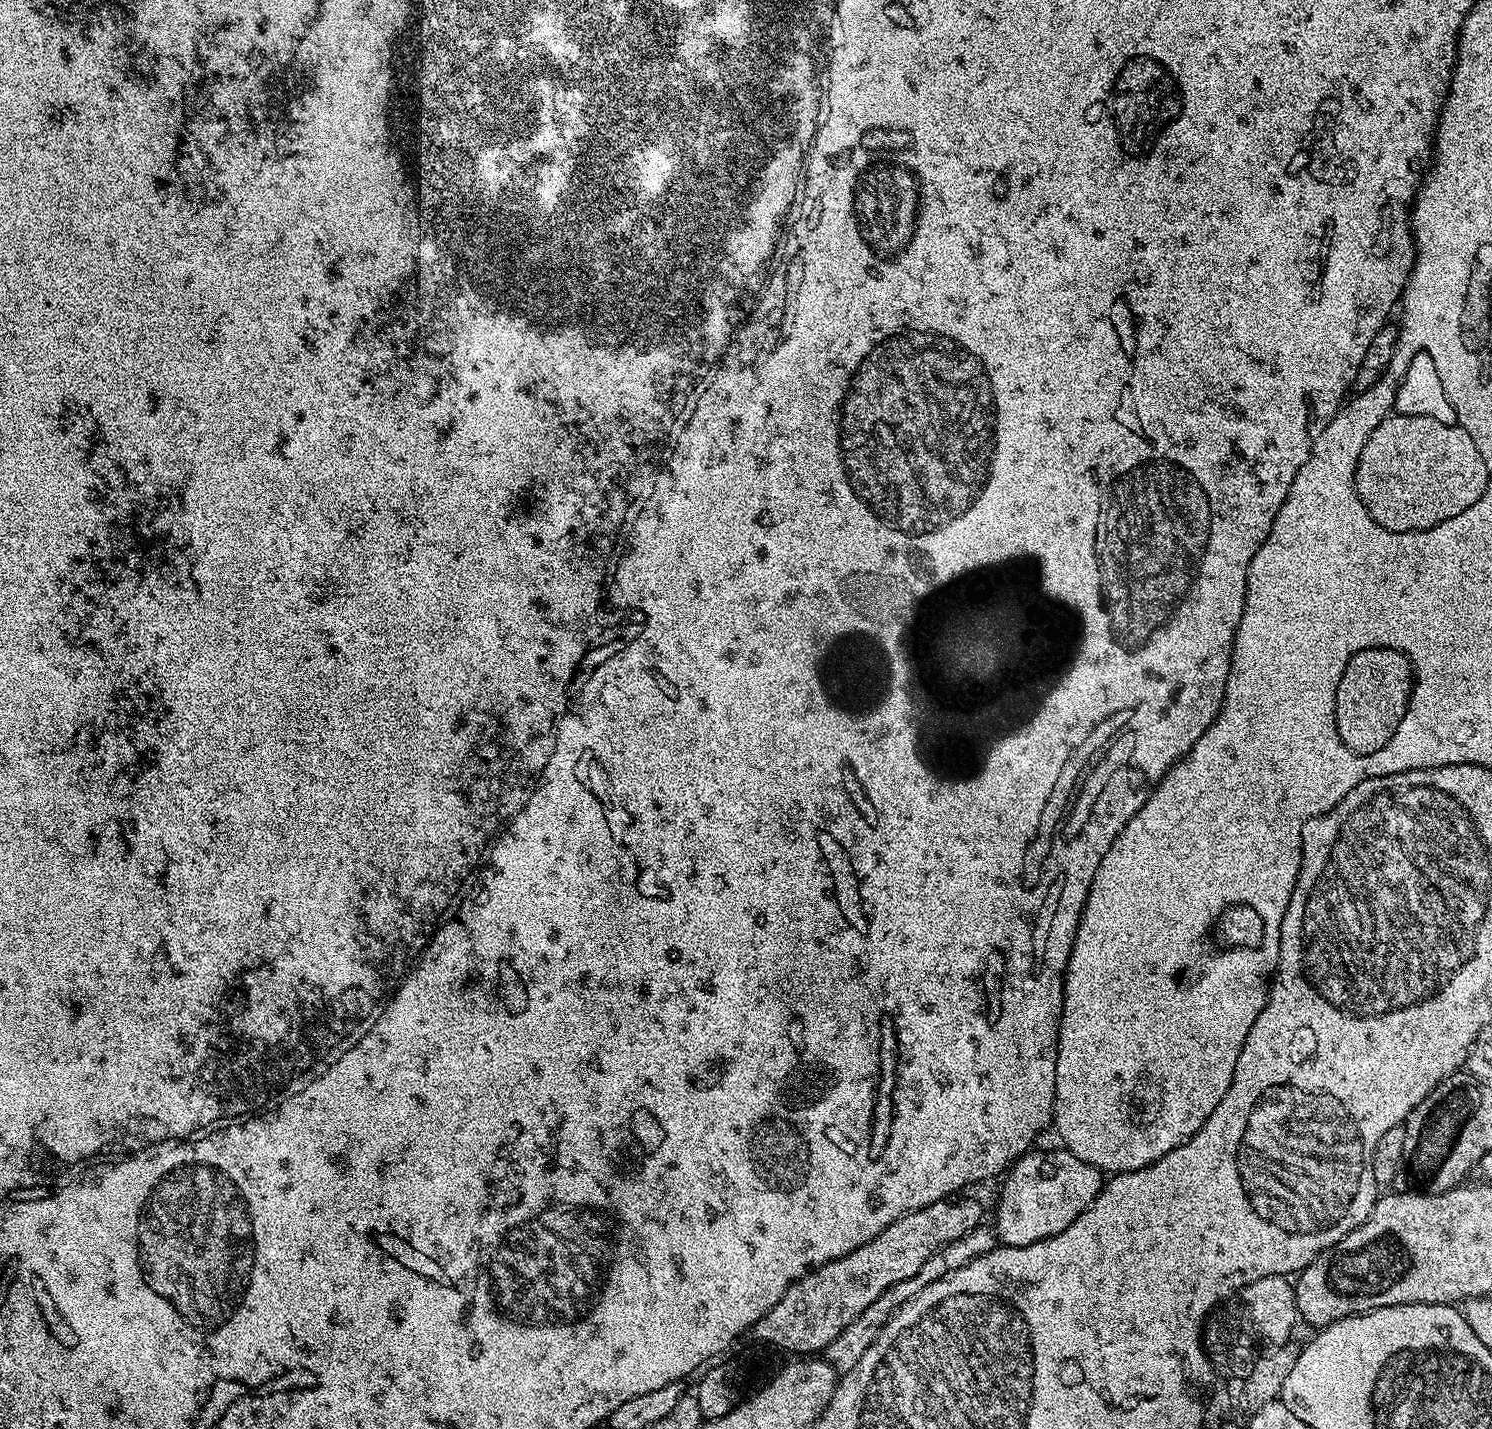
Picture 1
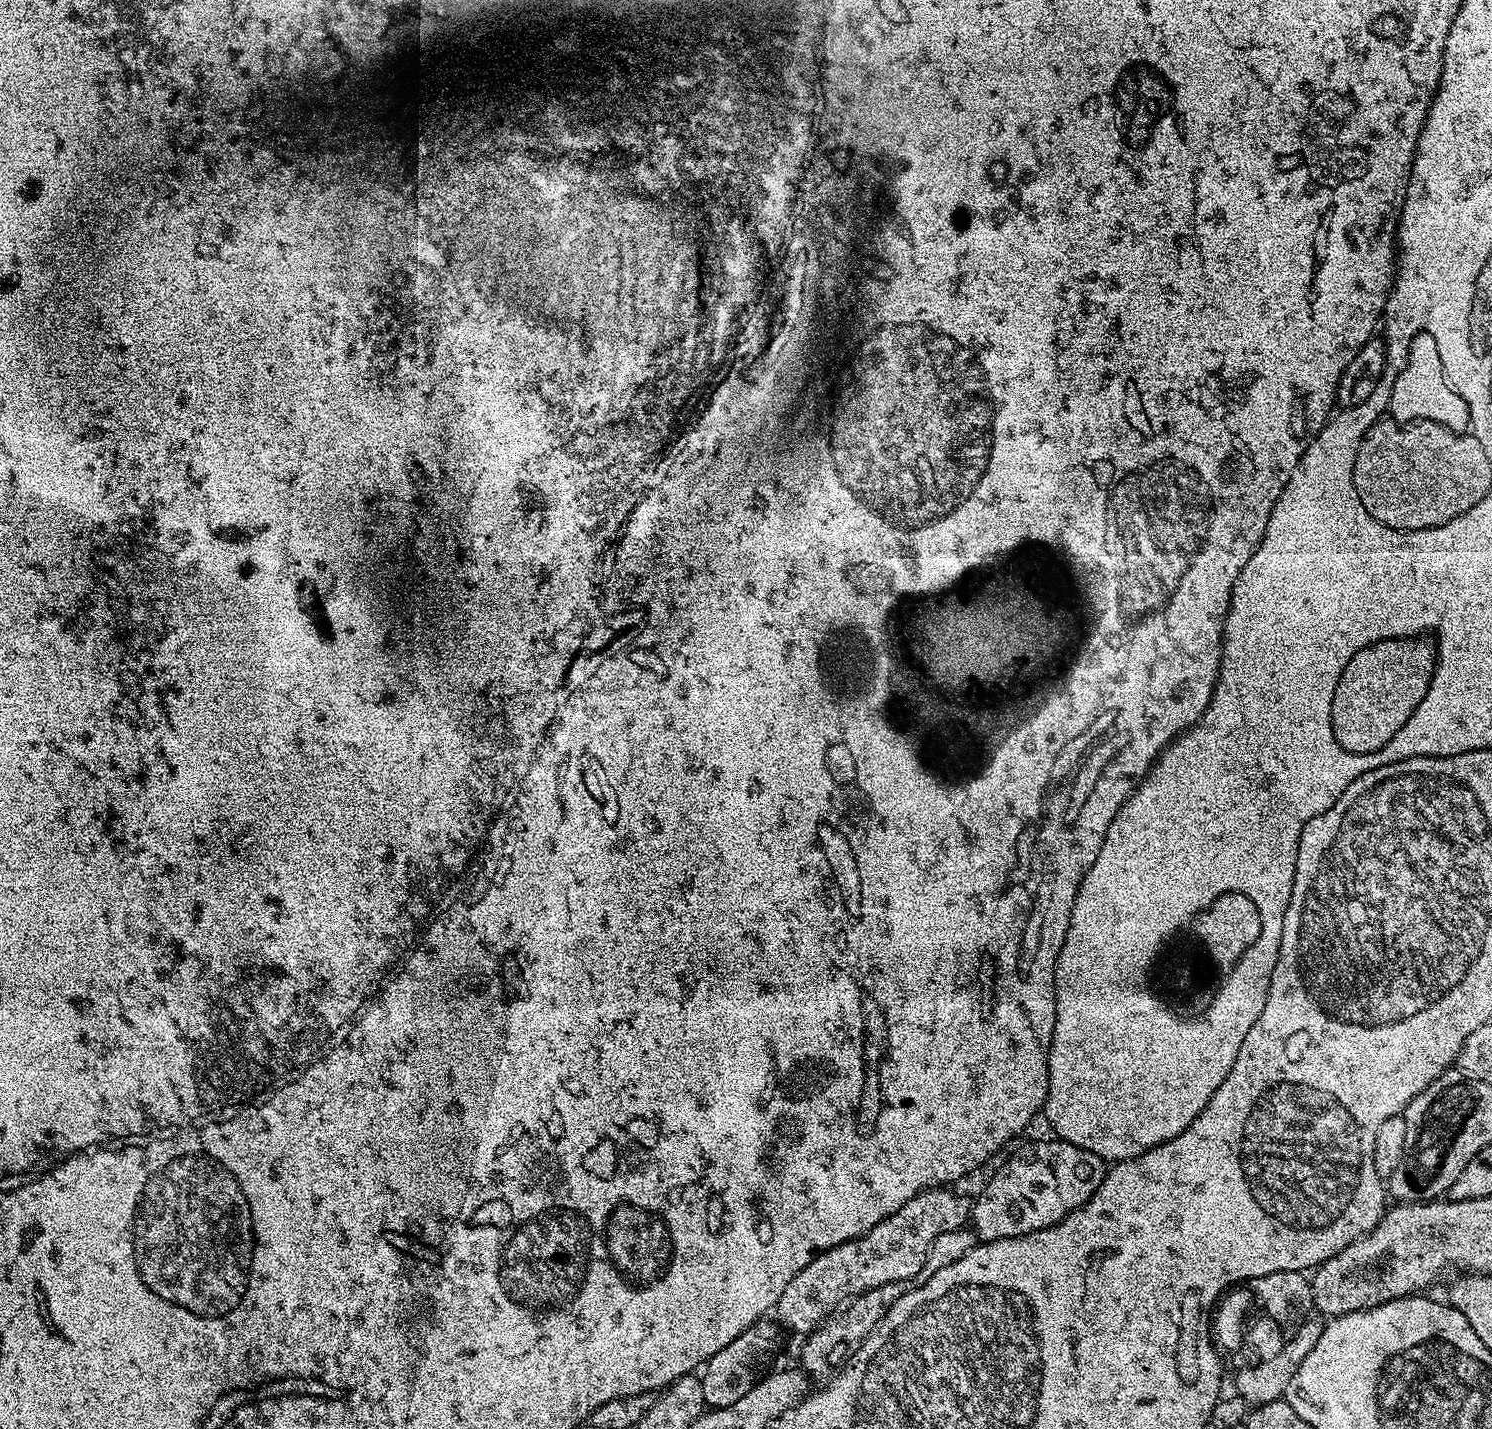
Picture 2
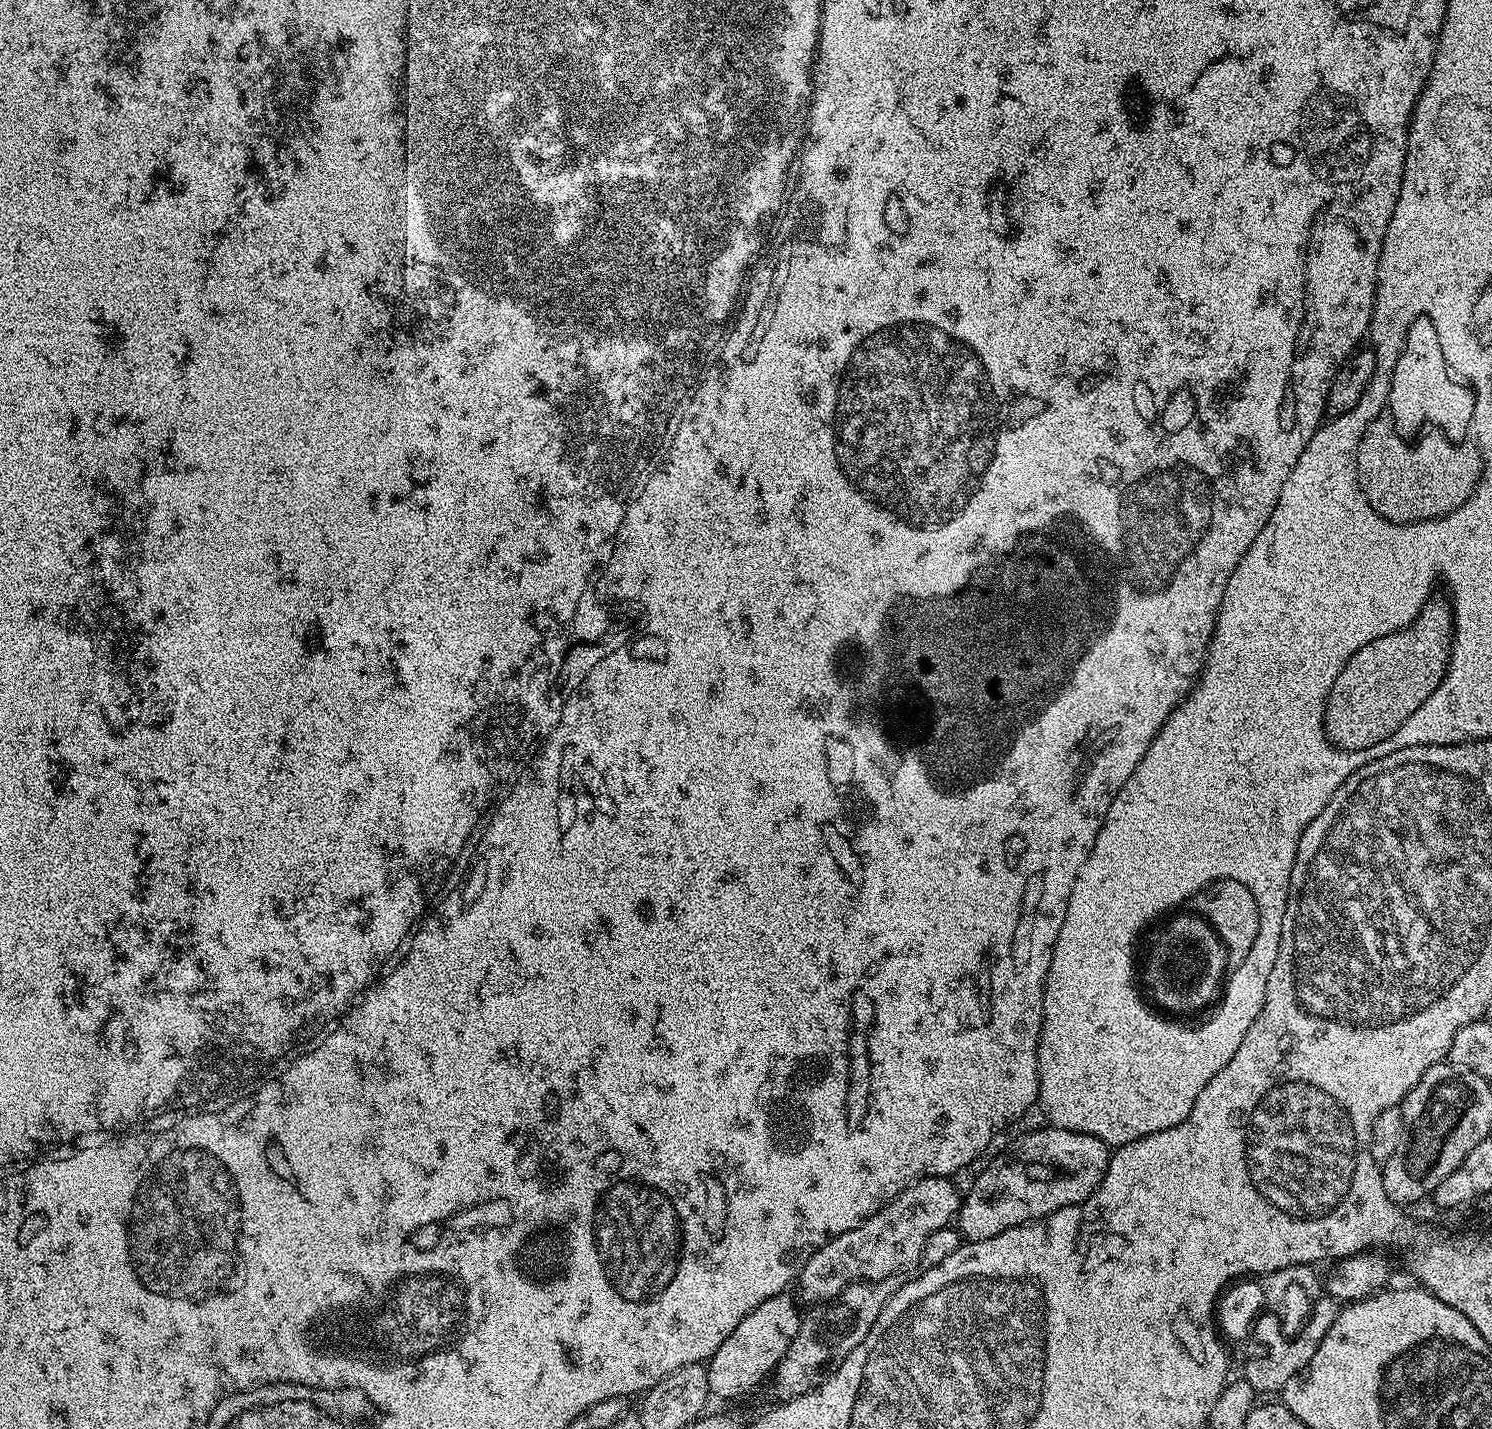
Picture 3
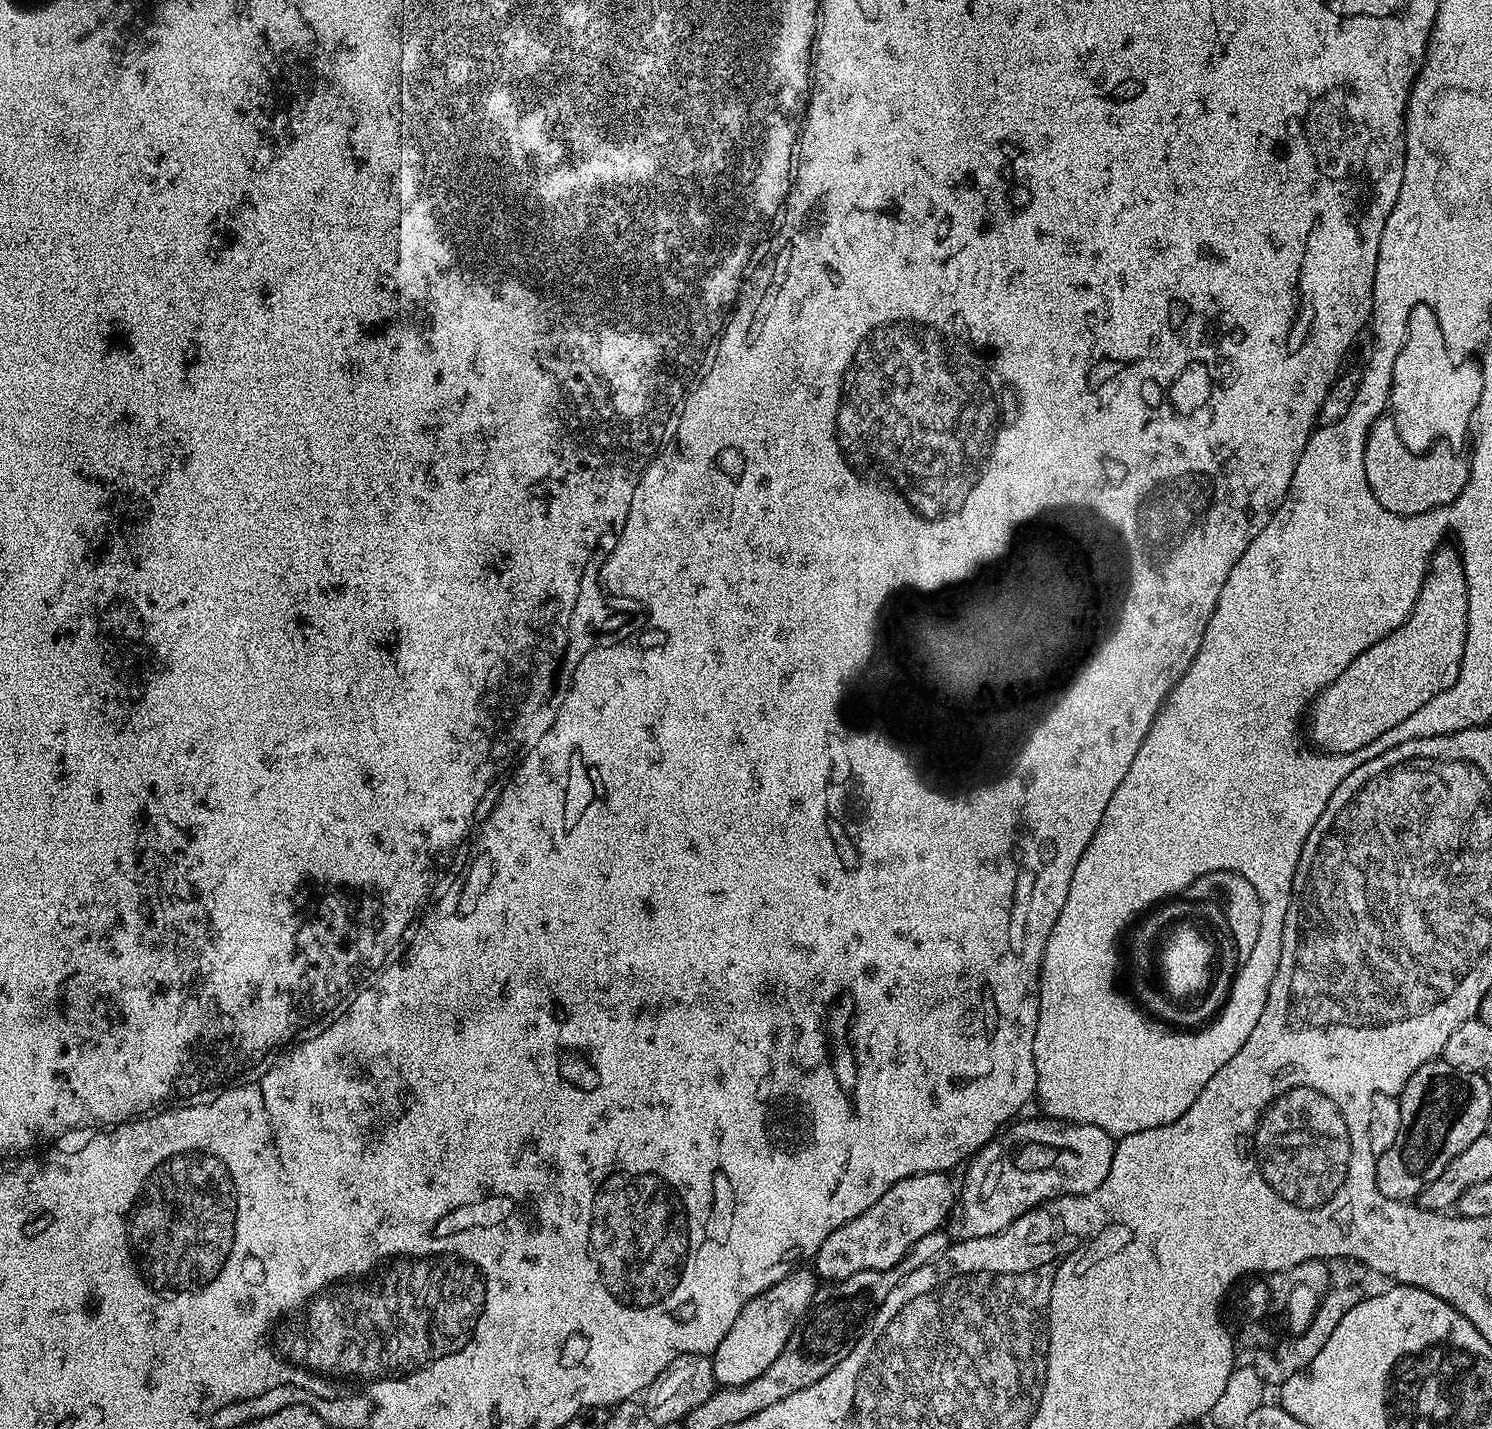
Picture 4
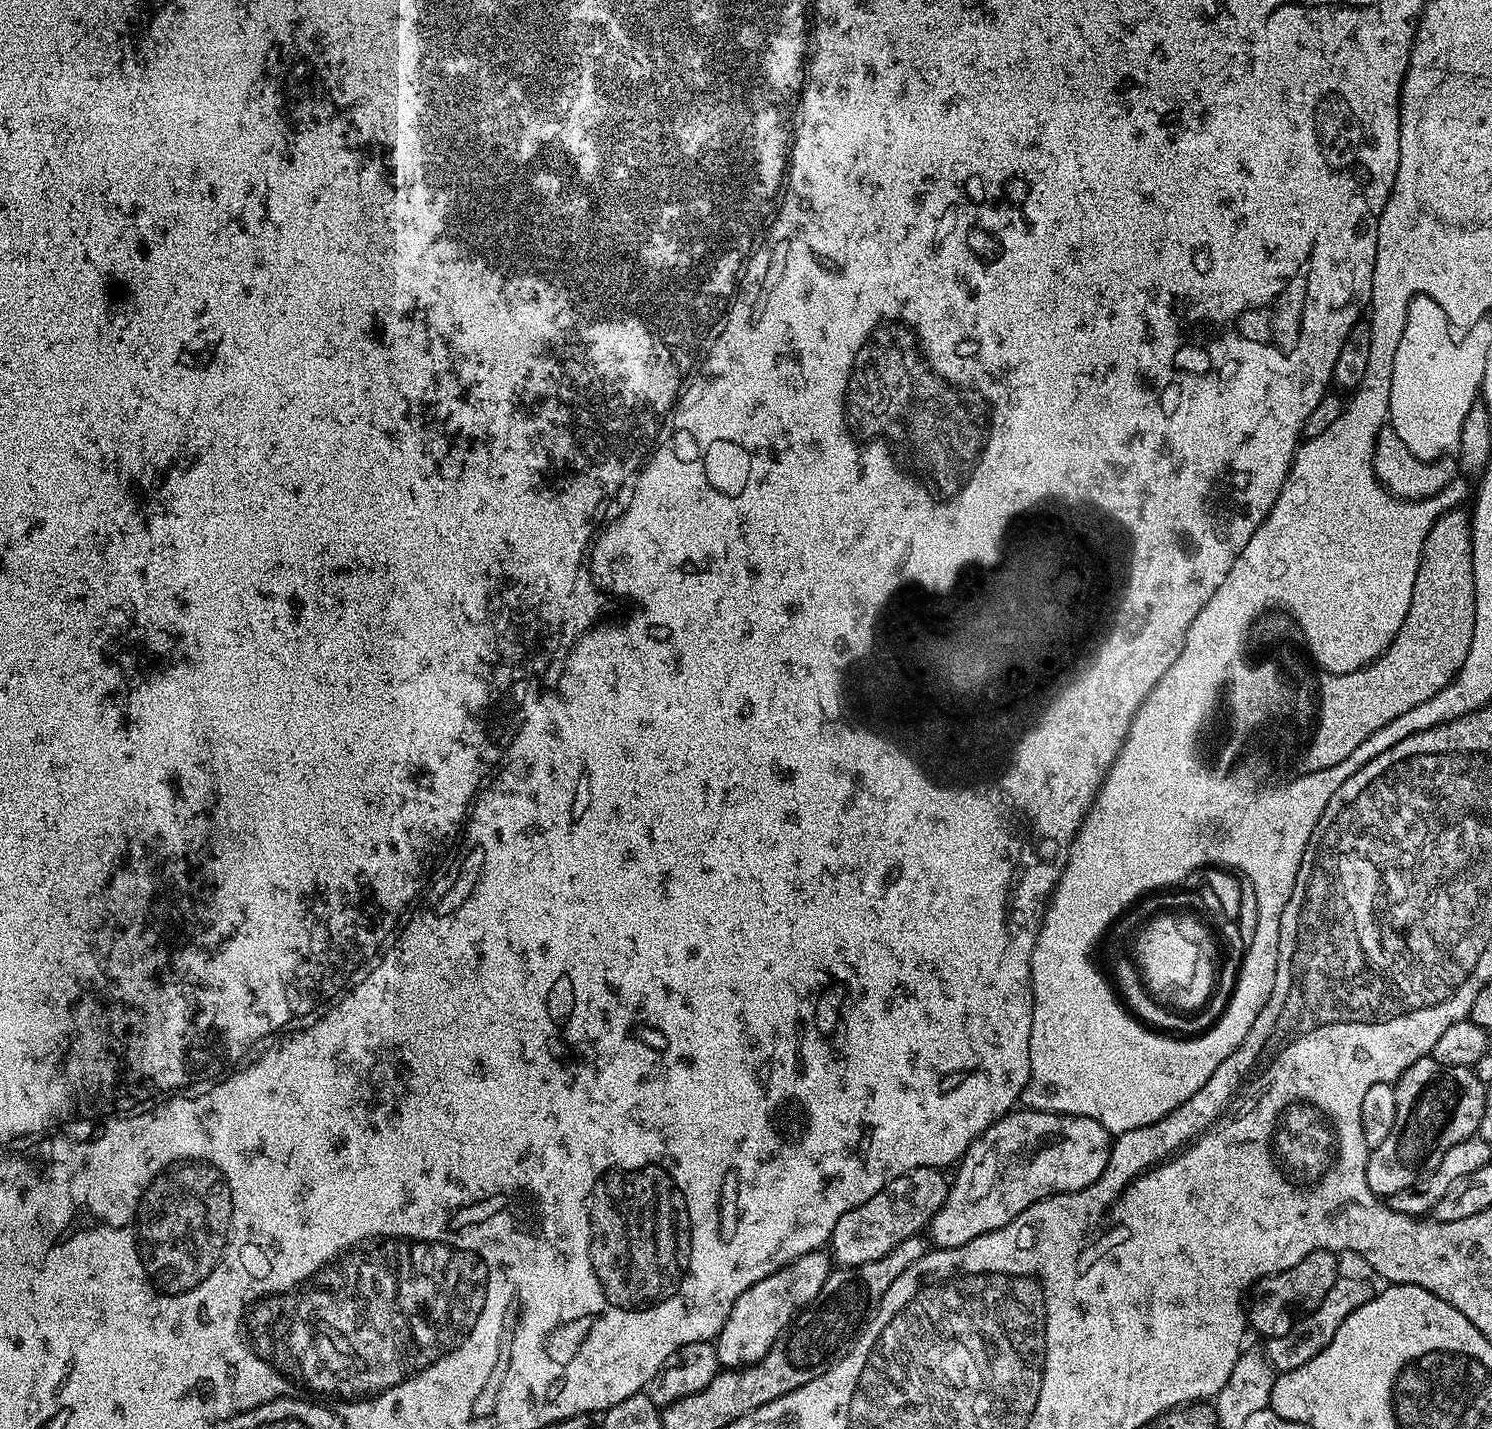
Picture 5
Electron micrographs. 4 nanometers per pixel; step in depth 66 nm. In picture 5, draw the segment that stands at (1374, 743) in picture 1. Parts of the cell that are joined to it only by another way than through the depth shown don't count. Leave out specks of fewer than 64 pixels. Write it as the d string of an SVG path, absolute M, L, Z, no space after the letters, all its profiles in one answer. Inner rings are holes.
M1456 520L1444 528L1444 532L1436 532L1430 526L1430 534L1426 534L1426 542L1422 546L1418 574L1414 578L1414 594L1410 602L1410 610L1404 614L1404 623L1400 625L1398 634L1391 637L1388 649L1383 649L1384 657L1380 664L1373 662L1362 668L1362 726L1326 726L1322 724L1316 740L1308 754L1308 766L1311 772L1321 772L1342 763L1336 756L1336 748L1342 750L1344 756L1352 756L1358 746L1369 743L1381 731L1383 724L1391 725L1405 716L1414 706L1422 706L1422 702L1432 700L1445 686L1455 680L1466 662L1466 654L1470 654L1470 642L1474 638L1474 562L1472 561L1472 536L1468 530L1456 532Z

